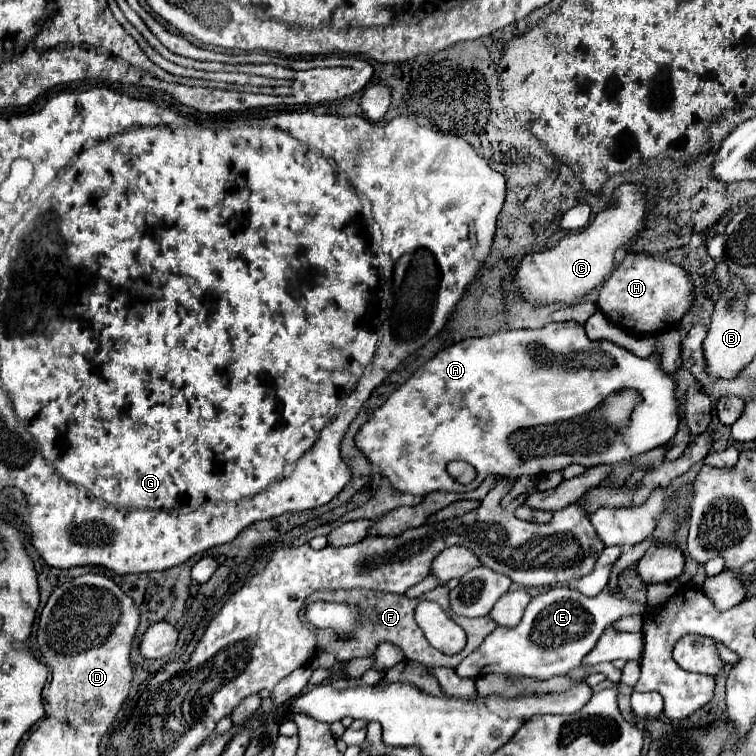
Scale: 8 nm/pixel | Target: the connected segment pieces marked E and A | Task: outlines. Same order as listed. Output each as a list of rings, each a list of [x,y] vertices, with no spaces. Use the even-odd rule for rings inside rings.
[[[556,586],[530,600],[524,616],[516,628],[498,626],[478,648],[468,654],[456,668],[458,676],[486,676],[504,674],[512,680],[548,680],[552,676],[566,676],[578,668],[584,656],[596,646],[604,628],[614,620],[628,614],[642,614],[644,606],[602,590],[598,596],[588,598],[568,586]]]
[[[550,322],[544,328],[538,330],[508,330],[508,332],[498,332],[492,336],[482,336],[482,338],[468,338],[462,342],[456,342],[444,350],[440,350],[434,358],[430,358],[424,366],[420,366],[380,408],[376,408],[372,412],[372,416],[368,418],[368,422],[358,430],[356,434],[356,446],[366,454],[366,458],[380,466],[384,476],[390,480],[392,488],[396,488],[398,492],[406,492],[406,494],[414,494],[414,496],[428,496],[432,492],[470,492],[476,490],[480,486],[480,482],[488,476],[506,476],[506,478],[520,478],[520,476],[548,476],[550,472],[558,472],[564,470],[570,464],[582,464],[586,468],[594,466],[592,462],[600,462],[600,464],[620,464],[620,462],[628,462],[638,454],[644,454],[648,450],[654,450],[656,446],[662,446],[666,442],[670,442],[678,430],[680,424],[680,402],[678,402],[678,390],[676,390],[676,380],[674,376],[662,372],[660,364],[658,364],[658,356],[652,354],[650,358],[638,358],[636,354],[632,354],[630,350],[608,342],[608,340],[590,340],[584,332],[584,328],[576,322]],[[622,390],[636,390],[640,394],[640,402],[636,402],[636,406],[632,408],[628,422],[620,428],[608,426],[604,416],[598,416],[598,406],[616,392]],[[452,460],[462,460],[468,462],[476,468],[476,480],[468,486],[462,486],[458,482],[454,482],[448,472],[446,472],[446,464]]]

